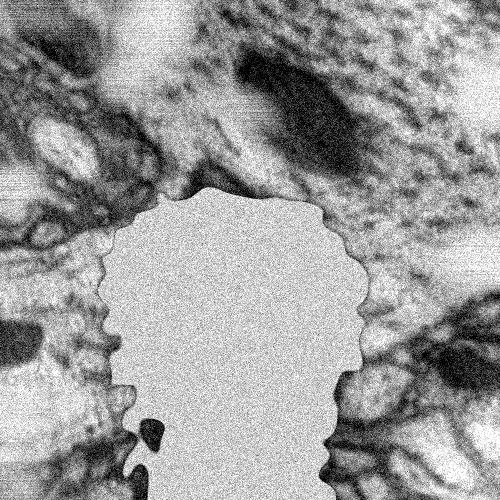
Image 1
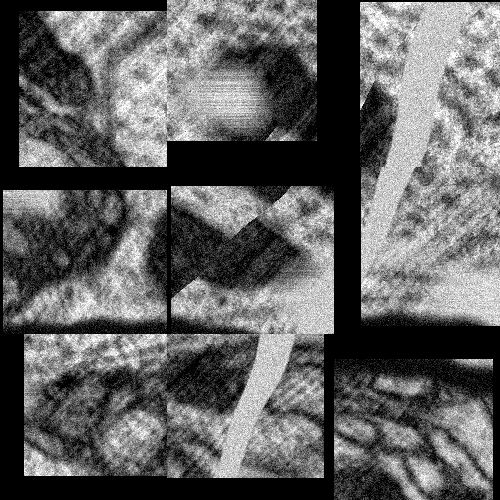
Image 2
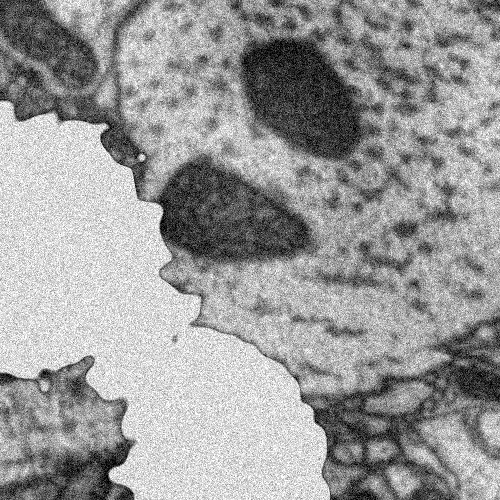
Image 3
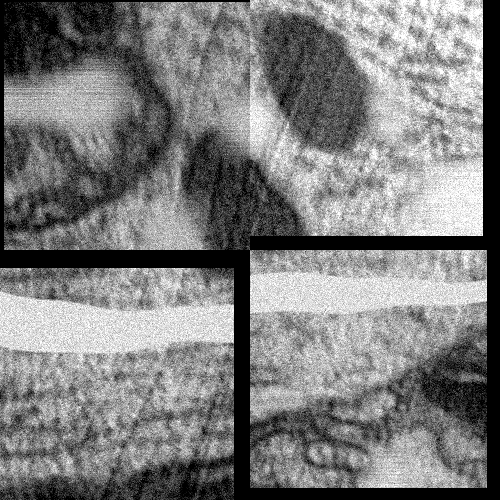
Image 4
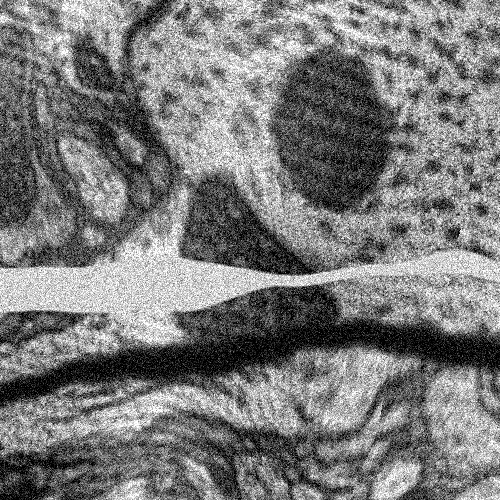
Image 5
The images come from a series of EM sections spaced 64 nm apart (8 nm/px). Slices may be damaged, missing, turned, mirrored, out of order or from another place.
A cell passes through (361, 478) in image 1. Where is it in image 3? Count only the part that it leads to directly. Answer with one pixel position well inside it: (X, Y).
(401, 477)

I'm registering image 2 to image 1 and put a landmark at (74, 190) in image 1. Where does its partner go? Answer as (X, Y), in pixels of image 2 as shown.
(30, 222)

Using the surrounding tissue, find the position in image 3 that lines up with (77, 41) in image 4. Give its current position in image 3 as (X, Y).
(61, 95)

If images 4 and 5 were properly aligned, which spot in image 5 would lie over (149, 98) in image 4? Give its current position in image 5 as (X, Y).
(151, 151)

